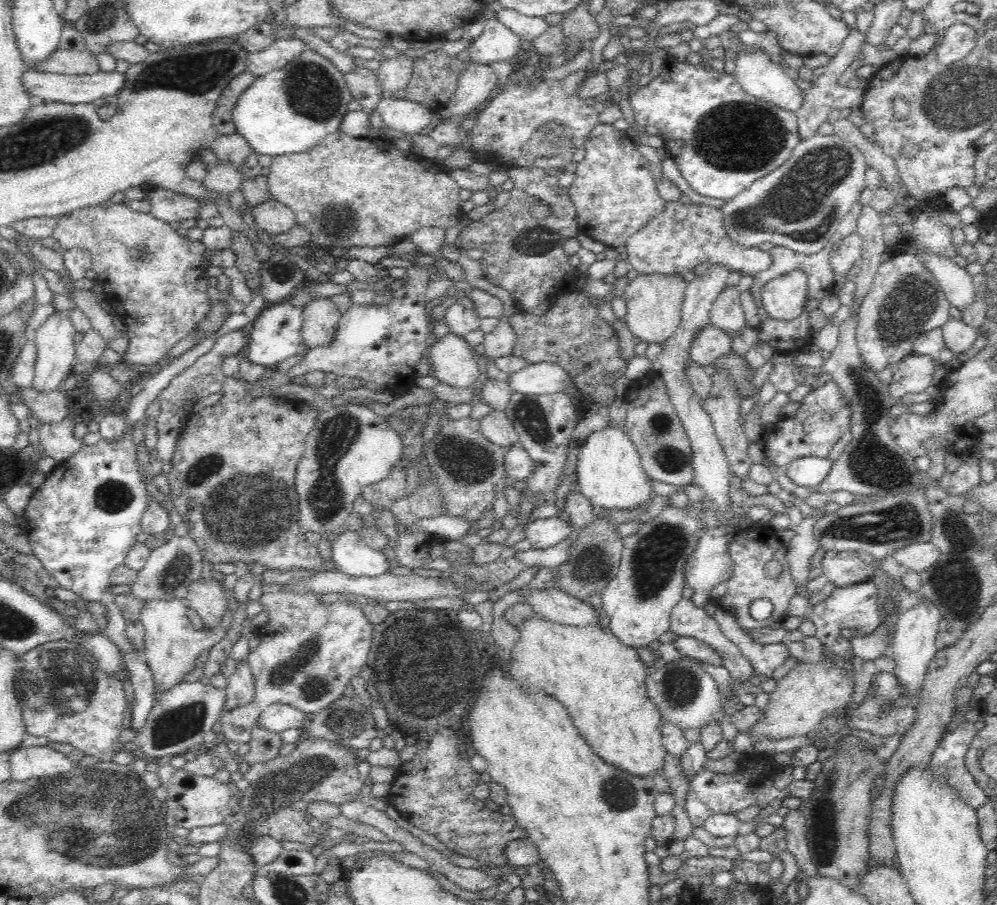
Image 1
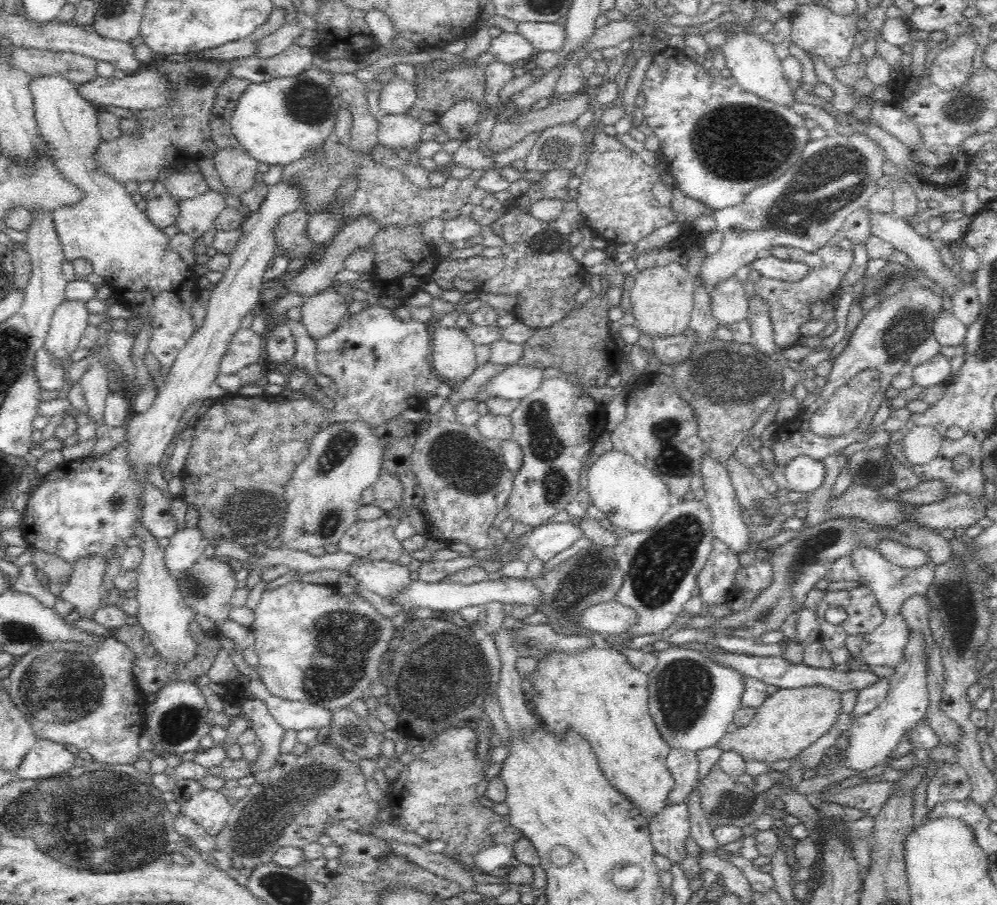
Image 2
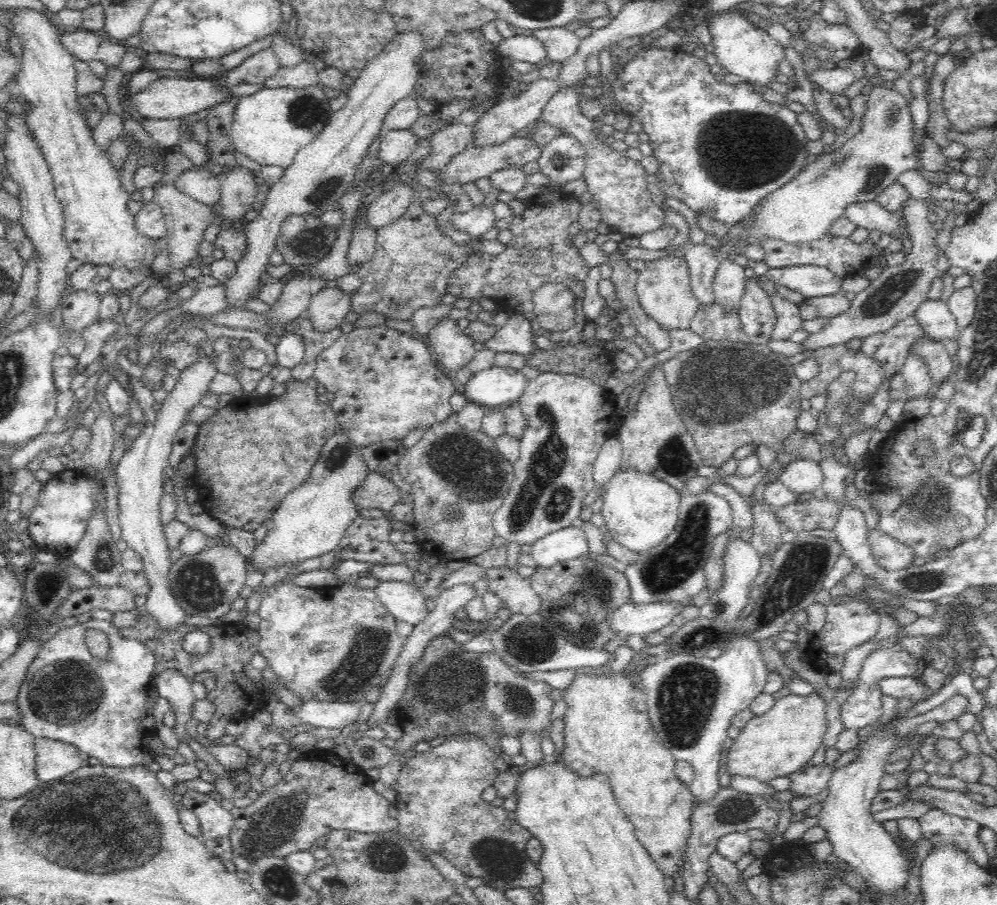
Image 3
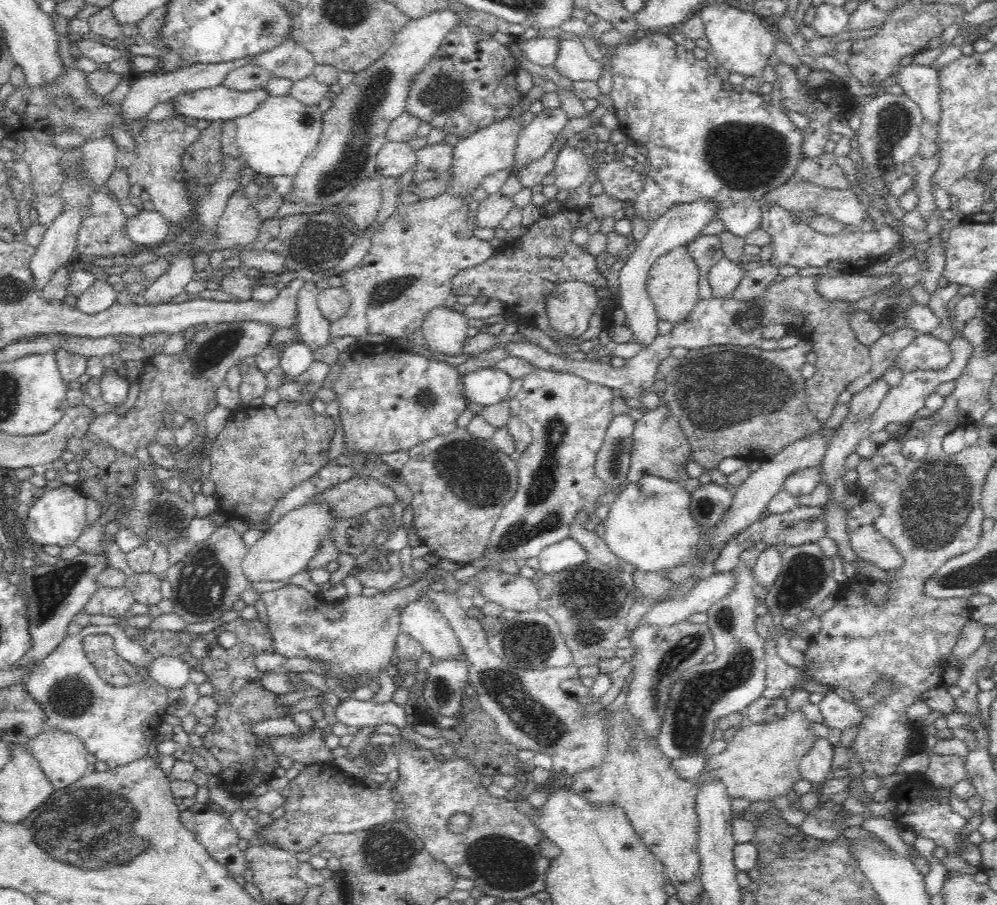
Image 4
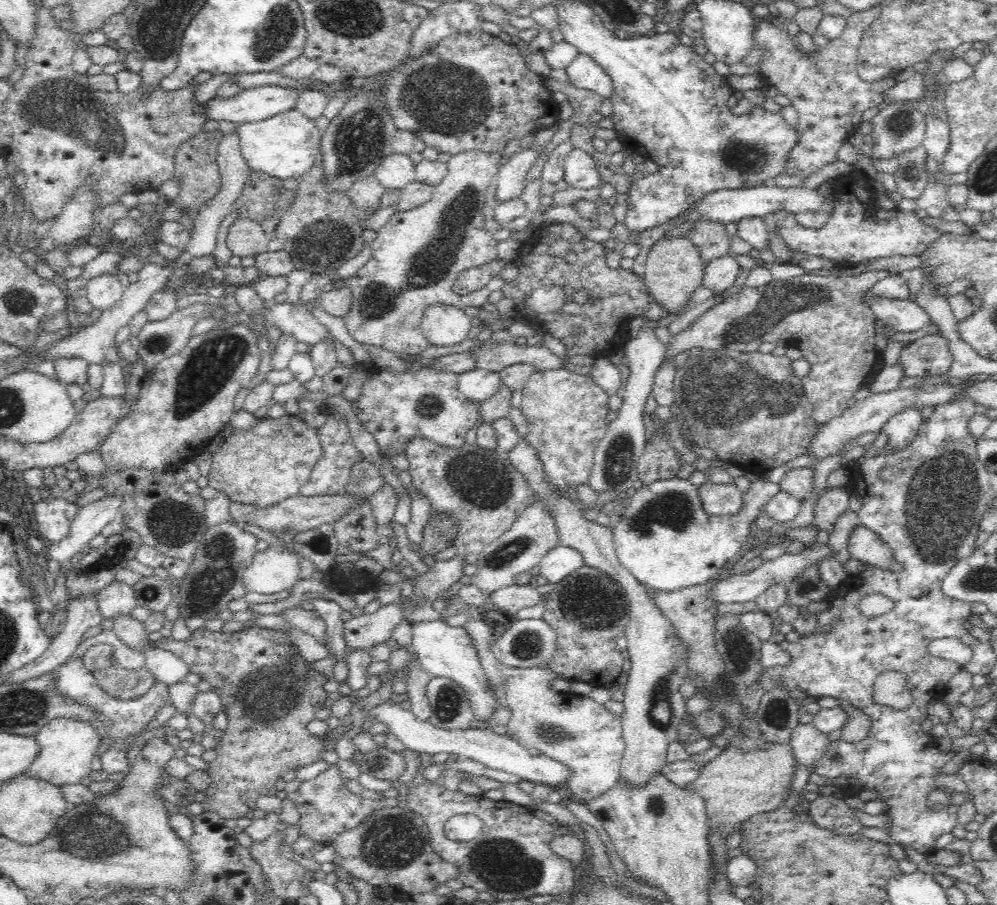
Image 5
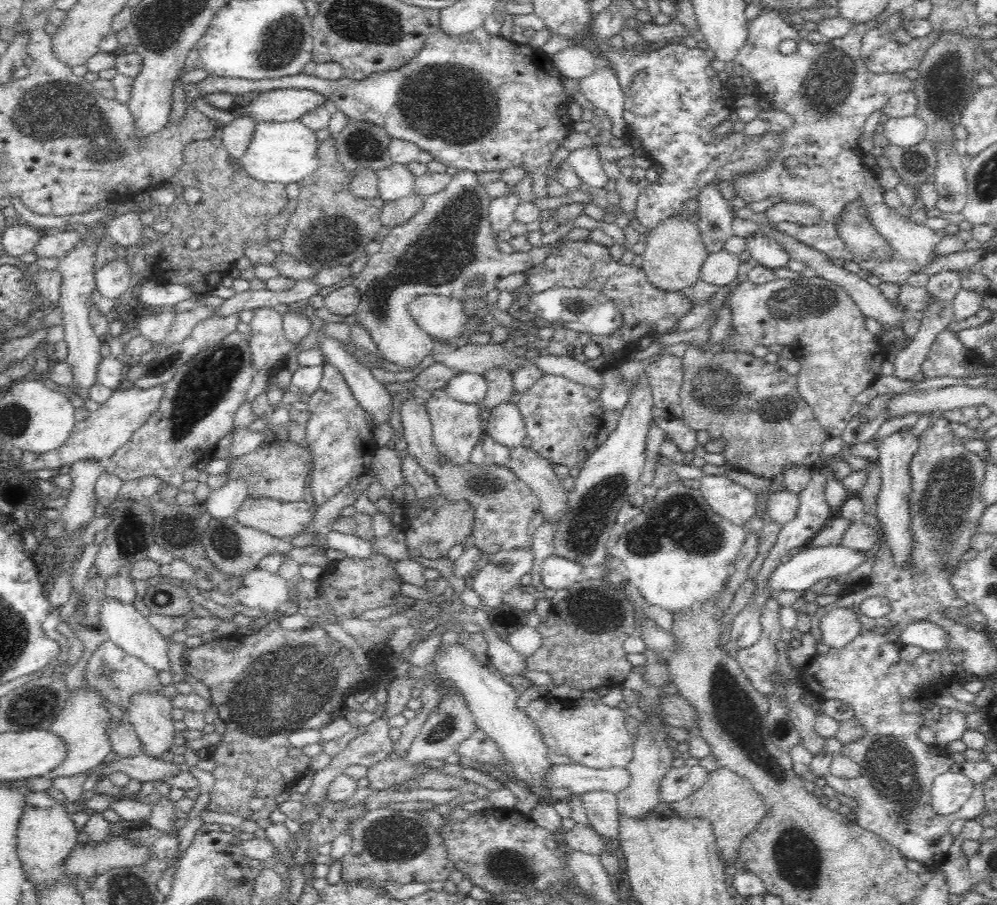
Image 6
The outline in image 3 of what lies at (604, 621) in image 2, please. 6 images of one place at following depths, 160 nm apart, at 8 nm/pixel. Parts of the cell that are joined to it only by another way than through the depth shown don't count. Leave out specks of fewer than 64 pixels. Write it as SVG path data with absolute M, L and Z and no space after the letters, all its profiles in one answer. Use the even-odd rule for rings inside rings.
M691 597L684 603L665 601L620 605L618 610L612 612L608 623L620 637L635 634L643 638L668 627L678 615L694 605L693 599Z

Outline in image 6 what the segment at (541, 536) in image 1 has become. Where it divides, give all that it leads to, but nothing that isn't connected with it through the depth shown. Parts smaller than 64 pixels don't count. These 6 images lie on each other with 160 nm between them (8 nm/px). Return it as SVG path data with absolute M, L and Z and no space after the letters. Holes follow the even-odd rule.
M550 556L542 562L542 590L568 590L582 578L583 569L576 562Z

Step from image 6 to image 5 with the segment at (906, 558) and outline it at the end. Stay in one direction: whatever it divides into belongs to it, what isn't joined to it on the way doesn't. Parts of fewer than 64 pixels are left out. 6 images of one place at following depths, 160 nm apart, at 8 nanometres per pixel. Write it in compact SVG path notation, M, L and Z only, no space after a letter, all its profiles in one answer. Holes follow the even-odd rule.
M908 409L893 416L883 428L892 453L908 448L917 437L924 419L920 409Z

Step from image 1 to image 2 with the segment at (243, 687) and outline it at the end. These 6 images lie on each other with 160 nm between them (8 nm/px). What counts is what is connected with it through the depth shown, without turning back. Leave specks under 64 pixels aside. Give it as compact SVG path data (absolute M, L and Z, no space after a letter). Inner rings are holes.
M248 700L240 704L240 708L249 718L257 738L263 744L255 763L260 770L269 771L277 765L282 739L289 733L276 722L264 702Z

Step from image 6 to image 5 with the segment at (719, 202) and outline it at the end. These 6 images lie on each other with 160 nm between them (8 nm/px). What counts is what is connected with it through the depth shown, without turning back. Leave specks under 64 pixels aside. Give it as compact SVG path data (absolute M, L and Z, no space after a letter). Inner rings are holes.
M701 217L697 219L687 237L699 248L706 263L729 254L731 237L724 223Z

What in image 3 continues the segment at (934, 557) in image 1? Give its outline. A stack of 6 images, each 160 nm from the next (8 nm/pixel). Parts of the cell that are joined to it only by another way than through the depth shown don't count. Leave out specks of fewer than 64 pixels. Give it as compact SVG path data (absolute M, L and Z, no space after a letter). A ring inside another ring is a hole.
M878 527L867 532L867 541L874 562L887 572L904 570L910 567L915 559L912 549Z

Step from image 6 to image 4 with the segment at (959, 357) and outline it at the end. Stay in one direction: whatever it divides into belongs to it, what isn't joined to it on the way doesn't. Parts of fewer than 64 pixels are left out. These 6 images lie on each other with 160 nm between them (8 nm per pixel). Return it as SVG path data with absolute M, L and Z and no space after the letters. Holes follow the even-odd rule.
M917 333L914 340L904 348L903 352L898 354L895 361L896 369L902 370L903 373L914 371L940 371L951 362L951 352L949 343L940 339L937 333L924 334Z

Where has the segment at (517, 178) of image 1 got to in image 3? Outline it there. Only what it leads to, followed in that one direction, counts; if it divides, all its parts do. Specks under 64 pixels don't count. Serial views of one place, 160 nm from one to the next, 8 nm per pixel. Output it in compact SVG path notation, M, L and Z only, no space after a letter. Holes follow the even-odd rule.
M559 190L557 193L538 194L528 201L528 208L522 216L516 216L510 231L513 237L506 249L497 255L478 251L457 271L452 273L447 284L450 294L460 298L492 298L498 307L520 313L528 319L533 333L550 339L560 347L577 345L582 342L584 326L589 322L583 311L585 282L590 266L580 256L569 234L569 227L579 220L580 201L571 194ZM562 282L575 294L577 323L564 332L550 332L540 326L533 311L533 292L546 283Z

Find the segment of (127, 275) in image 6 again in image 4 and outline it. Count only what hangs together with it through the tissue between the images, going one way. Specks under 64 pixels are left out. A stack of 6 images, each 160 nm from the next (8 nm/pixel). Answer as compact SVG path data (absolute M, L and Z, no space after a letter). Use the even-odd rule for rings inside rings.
M95 279L73 303L80 312L95 315L116 303L116 296L117 290L112 286L112 279Z

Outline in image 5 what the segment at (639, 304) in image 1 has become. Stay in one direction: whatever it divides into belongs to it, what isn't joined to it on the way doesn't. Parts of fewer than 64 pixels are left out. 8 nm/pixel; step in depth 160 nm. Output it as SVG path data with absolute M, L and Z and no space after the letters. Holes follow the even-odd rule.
M664 235L657 240L647 255L643 277L652 298L672 314L692 300L695 291L702 286L706 262L699 248L687 235Z

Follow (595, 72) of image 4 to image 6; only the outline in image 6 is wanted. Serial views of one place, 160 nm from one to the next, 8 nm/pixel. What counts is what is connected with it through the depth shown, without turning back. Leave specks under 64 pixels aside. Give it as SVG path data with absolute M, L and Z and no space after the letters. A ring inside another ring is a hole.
M596 59L600 68L590 78L584 78L579 86L582 94L591 102L596 109L604 111L608 119L614 125L612 136L618 140L624 138L626 132L626 121L624 121L624 104L626 96L617 76L612 70L605 68L606 62Z

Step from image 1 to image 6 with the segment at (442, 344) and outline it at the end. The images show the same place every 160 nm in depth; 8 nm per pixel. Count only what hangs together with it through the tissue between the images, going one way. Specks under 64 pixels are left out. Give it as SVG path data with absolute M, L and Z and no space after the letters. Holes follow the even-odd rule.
M438 294L414 298L408 306L408 312L417 328L437 340L455 341L467 321L462 301Z

